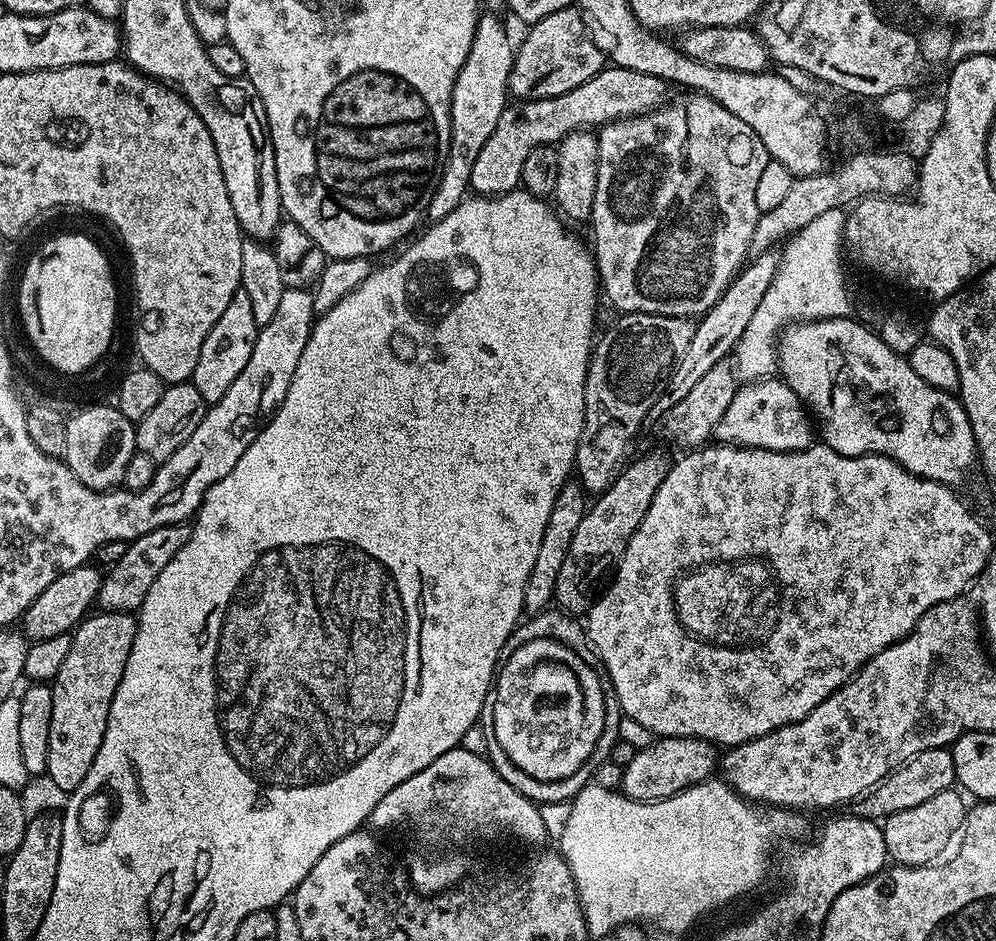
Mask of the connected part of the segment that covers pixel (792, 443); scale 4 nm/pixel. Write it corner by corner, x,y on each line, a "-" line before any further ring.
783,379
750,380
737,387
730,406
726,406
726,414
718,422
714,436
717,441
735,442
749,448
797,452
813,444
814,420
804,401
794,394
794,390
790,390

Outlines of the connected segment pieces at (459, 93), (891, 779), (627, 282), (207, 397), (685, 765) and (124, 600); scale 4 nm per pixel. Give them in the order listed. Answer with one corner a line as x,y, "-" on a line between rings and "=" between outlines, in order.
496,14
481,15
476,24
470,54
466,54
466,62
462,62
462,68
458,70
450,102
450,150
440,185
434,190
434,198
430,198
426,213
429,221
446,218
446,214
453,212
469,195
470,170
474,170
474,162
482,151
482,145
486,143
486,138
490,138
490,134
494,134
494,126
498,126
502,110
510,103
508,79
516,53
514,40
512,44
499,18
=
931,748
922,750
914,758
910,758
901,768
896,768
892,773
881,780
875,789
863,798
857,799
854,812
857,816
864,816
868,820
883,821
885,816
898,814
902,810
910,810
930,798
934,794
949,791
957,783
954,758
948,748
=
689,91
680,94
676,101
665,102
653,112
645,112
642,116
628,116
624,120
613,120
599,129
600,145
598,146
598,186
594,190
594,206
592,207
592,236
596,239
594,255
600,277
603,295
608,296
607,303
617,313
645,312
646,314
662,314
663,316
686,316
699,318
718,302
718,298
728,288
728,283
749,259
754,226
758,226
761,212
758,202
754,202
754,189
758,186
758,177
766,170
769,154
766,146
762,146
762,138
742,122
742,118
734,118
730,110
716,104
709,96
700,92
=
242,291
236,292
234,298
230,298
230,303
226,305
222,318
214,322
214,330
206,334
206,342
202,342
202,354
198,354
198,366
194,366
194,374
190,381
209,406
216,404
218,398
222,398
222,394
230,390
234,378
238,378
246,362
250,362
257,331
250,307
250,297
=
662,736
653,741
645,748
637,747
634,758
623,767
619,791
630,800
643,804
671,801
683,788
693,788
717,771
717,745
689,736
=
187,523
171,524
158,530
150,530
150,534
142,534
142,538
131,541
126,554
103,573
98,597
99,607
105,612
135,613
140,609
142,602
146,602
146,594
150,591
154,578
158,578
166,562
170,562
170,558
174,558
174,554
178,554
178,550
186,546
191,533
191,527

